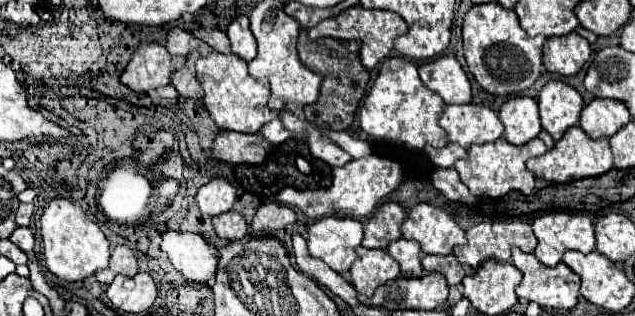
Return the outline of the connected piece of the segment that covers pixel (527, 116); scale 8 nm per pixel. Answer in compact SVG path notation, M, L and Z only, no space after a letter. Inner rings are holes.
M511 97L499 109L499 119L505 125L505 139L513 145L525 145L541 131L539 107L531 97Z

